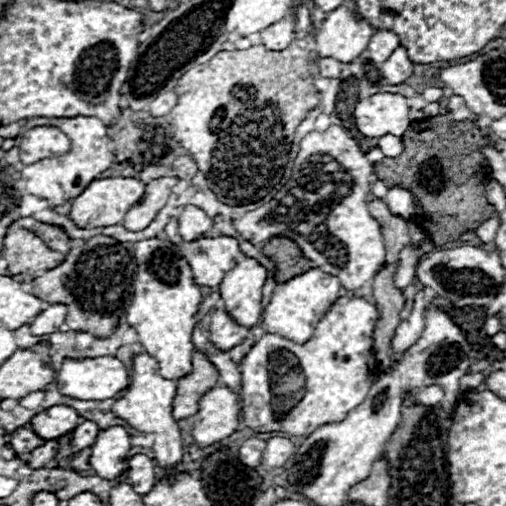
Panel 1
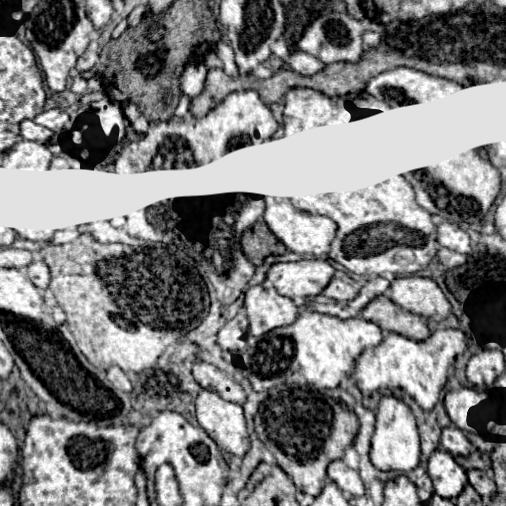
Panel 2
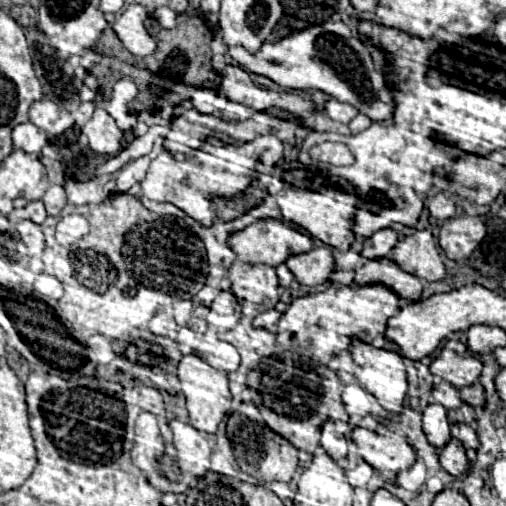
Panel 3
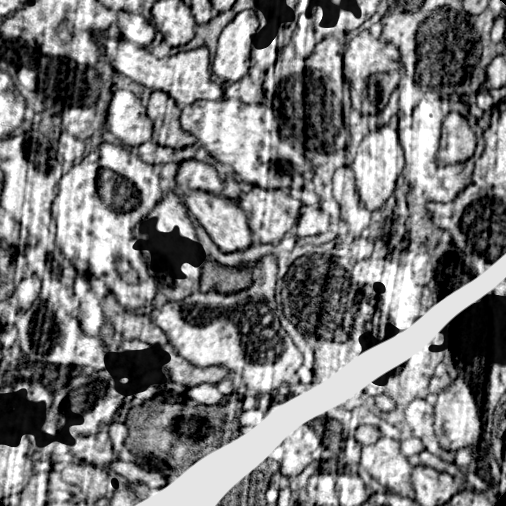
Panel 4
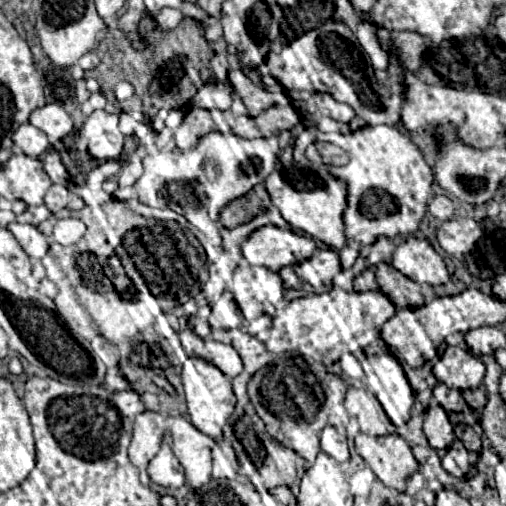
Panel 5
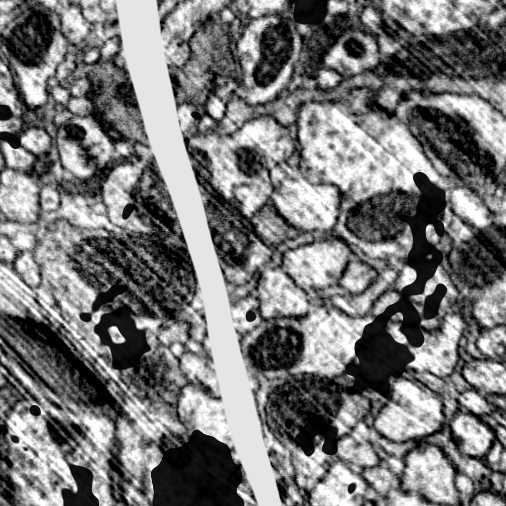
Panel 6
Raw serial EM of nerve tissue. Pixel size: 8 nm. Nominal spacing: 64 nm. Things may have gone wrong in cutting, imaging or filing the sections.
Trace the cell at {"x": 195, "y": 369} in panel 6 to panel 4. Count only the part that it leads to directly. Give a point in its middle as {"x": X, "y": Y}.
{"x": 356, "y": 213}

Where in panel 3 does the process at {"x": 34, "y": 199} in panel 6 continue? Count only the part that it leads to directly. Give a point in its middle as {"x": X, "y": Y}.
{"x": 23, "y": 175}

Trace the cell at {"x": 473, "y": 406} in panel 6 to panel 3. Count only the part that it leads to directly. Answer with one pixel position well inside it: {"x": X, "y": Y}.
{"x": 449, "y": 397}

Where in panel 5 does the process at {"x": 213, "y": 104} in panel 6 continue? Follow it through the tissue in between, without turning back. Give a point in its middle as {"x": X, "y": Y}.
{"x": 175, "y": 119}

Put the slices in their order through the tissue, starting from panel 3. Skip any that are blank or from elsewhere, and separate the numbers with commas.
3, 5, 4, 1, 2, 6

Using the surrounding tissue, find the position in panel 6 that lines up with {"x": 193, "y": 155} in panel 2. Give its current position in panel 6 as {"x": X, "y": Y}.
{"x": 208, "y": 168}

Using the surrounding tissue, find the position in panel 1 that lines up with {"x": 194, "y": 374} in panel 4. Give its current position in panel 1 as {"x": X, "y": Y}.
{"x": 388, "y": 218}

